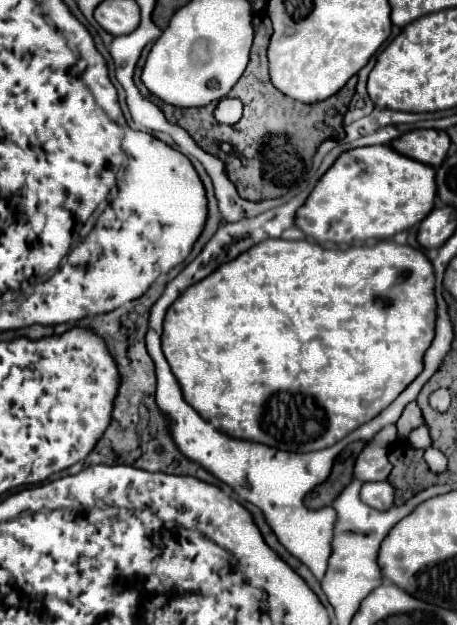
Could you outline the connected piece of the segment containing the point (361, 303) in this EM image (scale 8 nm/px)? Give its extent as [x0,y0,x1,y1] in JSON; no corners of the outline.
[162,239,436,453]

